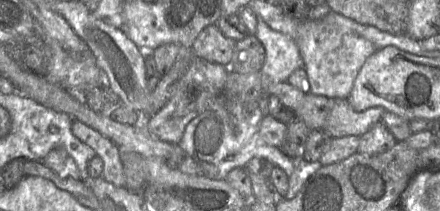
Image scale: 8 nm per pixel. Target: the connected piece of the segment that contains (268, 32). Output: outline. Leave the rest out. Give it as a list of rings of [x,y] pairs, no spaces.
[[[257,16],[254,36],[265,49],[265,62],[260,75],[262,89],[268,99],[268,86],[288,81],[296,69],[303,68],[303,60],[296,42],[290,36],[271,29],[261,16]]]

